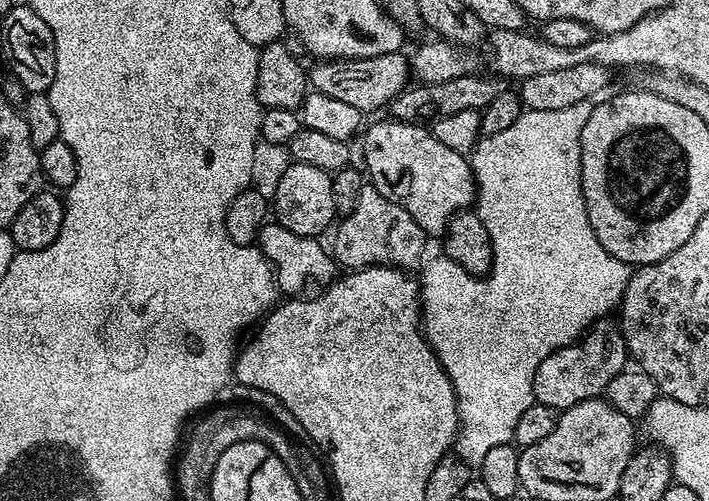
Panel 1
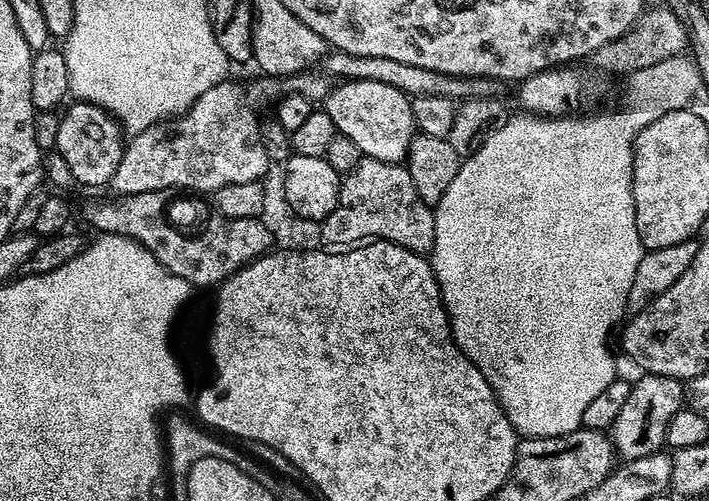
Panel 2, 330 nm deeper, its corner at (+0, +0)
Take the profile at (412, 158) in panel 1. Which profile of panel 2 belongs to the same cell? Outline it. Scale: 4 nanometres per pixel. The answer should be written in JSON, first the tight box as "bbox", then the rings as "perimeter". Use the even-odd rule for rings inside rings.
{"bbox":[322,78,417,164],"perimeter":[[[348,78],[339,84],[342,85],[333,87],[322,104],[323,111],[334,118],[337,133],[350,138],[367,159],[395,164],[407,161],[410,142],[417,133],[408,95],[386,82]]]}

